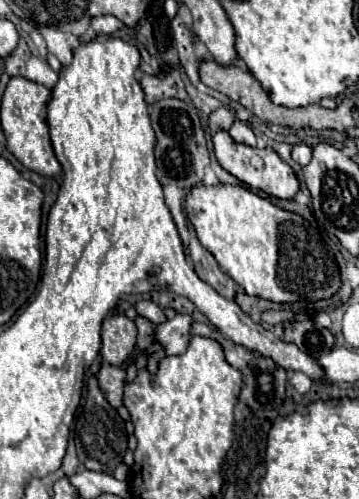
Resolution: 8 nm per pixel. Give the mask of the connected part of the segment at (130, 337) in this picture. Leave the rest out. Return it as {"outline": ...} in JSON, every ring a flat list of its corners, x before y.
{"outline":[[125,315,107,317,101,329,101,357,113,367,121,367,121,363,133,353,135,337,137,329,131,319]]}

